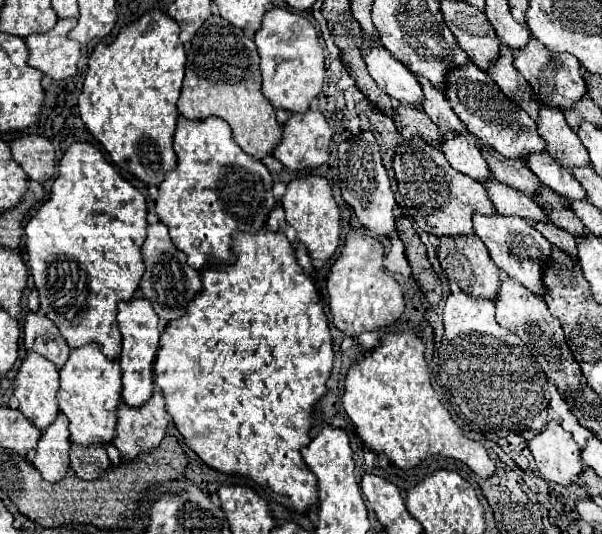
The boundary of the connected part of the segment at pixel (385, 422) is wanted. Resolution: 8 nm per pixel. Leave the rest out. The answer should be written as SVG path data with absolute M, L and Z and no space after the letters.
M414 329L382 335L378 347L374 347L370 351L370 355L364 355L360 361L354 361L352 367L348 369L348 375L344 381L342 401L344 401L344 409L346 409L348 417L352 419L362 443L372 451L386 453L386 457L400 469L410 469L420 459L434 455L434 453L454 457L454 459L466 463L474 473L478 473L482 477L492 475L496 469L492 459L488 457L484 445L478 441L466 439L462 429L454 423L450 411L440 403L434 387L430 385L430 373L428 373L428 365L424 359L424 343L418 339Z

